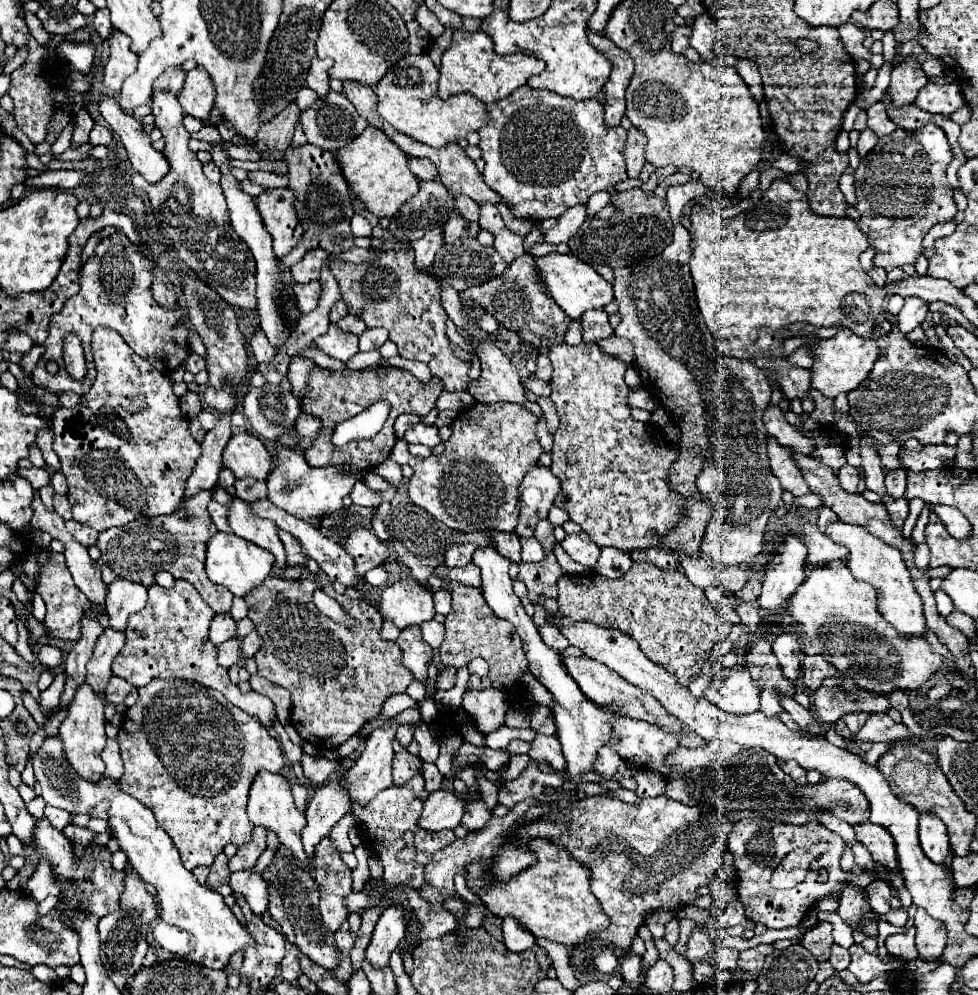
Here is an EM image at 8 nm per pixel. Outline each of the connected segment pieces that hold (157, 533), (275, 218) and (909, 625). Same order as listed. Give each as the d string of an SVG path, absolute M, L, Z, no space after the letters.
M207 490L207 494L197 494L195 498L191 498L191 502L187 502L187 518L179 518L177 512L157 518L137 518L127 526L99 532L97 548L101 550L101 560L117 574L117 578L143 582L147 588L153 584L155 572L167 570L175 578L191 582L215 612L229 612L233 594L227 588L211 582L205 574L207 542L217 532L207 512L209 500L211 490Z
M289 186L263 190L255 198L255 204L265 230L275 242L275 256L287 256L303 232L295 214L295 192L291 192Z
M835 520L835 522L827 524L825 536L847 548L849 554L845 558L845 566L851 570L853 578L877 588L877 592L881 596L879 612L883 614L883 618L889 624L893 624L895 630L903 636L923 636L923 632L927 630L927 624L923 618L923 602L921 602L919 594L915 592L911 574L905 566L901 552L897 548L885 544L881 538L873 536L861 524L845 524L841 520Z

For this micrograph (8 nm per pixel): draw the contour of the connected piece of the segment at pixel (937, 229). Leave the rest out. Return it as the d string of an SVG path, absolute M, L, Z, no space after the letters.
M951 220L951 222L945 222L945 224L935 224L931 230L929 230L929 234L925 236L925 240L923 240L923 250L925 248L931 248L933 244L935 244L935 240L939 240L941 236L949 236L953 230L957 228L957 224Z

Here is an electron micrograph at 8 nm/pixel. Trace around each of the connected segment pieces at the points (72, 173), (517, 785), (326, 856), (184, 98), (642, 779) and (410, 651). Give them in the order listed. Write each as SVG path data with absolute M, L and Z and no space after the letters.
M45 170L39 176L27 180L33 188L59 188L59 190L73 190L85 178L85 170Z
M535 764L525 768L517 780L507 782L507 786L498 792L498 803L508 808L513 808L517 802L535 798L545 801L547 797L543 794L543 786L553 786L559 790L563 786L563 778L555 774L543 774Z
M329 836L321 838L313 852L315 882L321 894L321 918L323 924L337 932L349 918L345 898L351 894L351 868L341 860L341 852L335 848Z
M201 66L189 70L185 78L185 86L177 98L189 116L205 120L213 108L213 98L215 98L211 76Z
M641 769L634 777L637 782L636 794L640 798L662 795L667 785L667 779L658 772Z
M411 626L403 630L397 638L397 646L403 652L403 664L413 674L415 680L427 684L427 666L433 660L435 652L427 642L423 642L419 626Z

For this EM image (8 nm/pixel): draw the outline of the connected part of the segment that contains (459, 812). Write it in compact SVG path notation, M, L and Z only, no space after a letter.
M437 790L433 792L427 802L423 804L423 814L421 814L421 824L425 830L445 830L445 828L455 828L461 822L461 816L465 814L467 804L471 798L465 794L455 794L451 790Z

